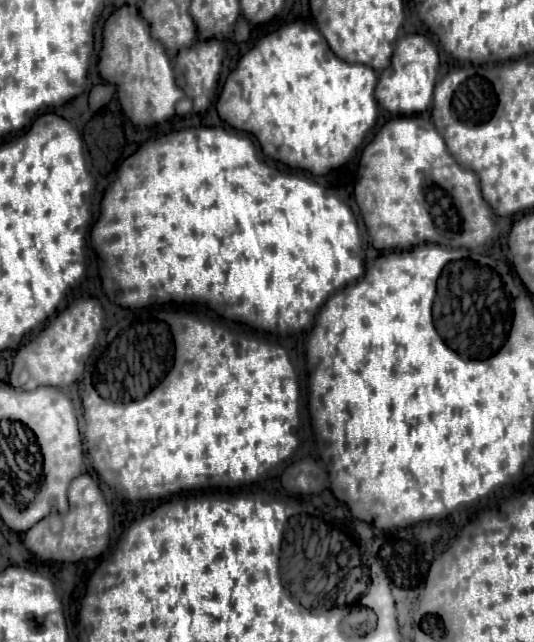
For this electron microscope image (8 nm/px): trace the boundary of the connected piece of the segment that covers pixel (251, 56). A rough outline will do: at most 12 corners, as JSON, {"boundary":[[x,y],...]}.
{"boundary":[[306,21],[216,101],[268,157],[324,175],[376,123],[376,71]]}

